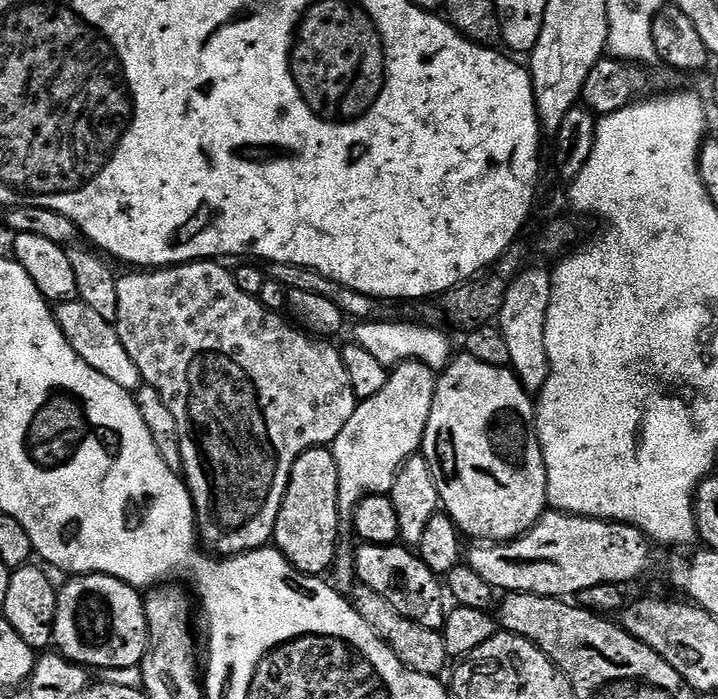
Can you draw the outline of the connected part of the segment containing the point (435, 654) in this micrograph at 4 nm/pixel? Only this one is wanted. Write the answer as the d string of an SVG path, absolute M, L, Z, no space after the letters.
M353 587L350 599L356 605L358 614L362 614L362 622L366 622L366 626L370 626L370 630L374 630L374 634L382 638L386 646L390 646L390 650L404 663L404 667L418 674L439 677L440 671L450 663L443 631L410 622L410 618L398 614L398 610L394 610L394 606L390 606L390 602L382 598L382 594L374 594L374 590L369 588Z

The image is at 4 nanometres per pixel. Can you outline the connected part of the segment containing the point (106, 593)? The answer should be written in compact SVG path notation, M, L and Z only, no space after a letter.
M100 572L76 574L65 588L57 591L58 610L54 618L54 644L59 655L73 664L82 664L89 670L95 668L132 668L144 661L148 649L148 619L144 609L145 597L124 580L104 576Z

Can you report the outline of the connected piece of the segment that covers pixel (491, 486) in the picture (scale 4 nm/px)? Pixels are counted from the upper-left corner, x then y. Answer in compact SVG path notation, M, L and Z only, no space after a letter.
M467 354L457 355L449 360L447 368L439 373L436 382L436 393L434 402L430 406L430 418L426 422L424 431L424 442L422 445L422 455L428 459L430 470L434 474L434 482L438 486L440 503L443 511L455 523L465 537L473 536L476 542L507 542L516 539L517 536L524 535L536 523L540 521L548 503L548 471L544 465L544 455L540 449L540 440L536 437L536 409L533 397L525 390L519 378L511 367L499 368L498 366L486 366L486 362L478 362L478 358Z

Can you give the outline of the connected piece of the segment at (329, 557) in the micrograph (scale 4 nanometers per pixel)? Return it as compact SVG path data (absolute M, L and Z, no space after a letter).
M321 446L306 450L292 467L284 501L278 510L274 547L299 572L305 572L307 576L323 577L336 562L338 545L341 543L340 519L338 462L334 462L332 449Z

